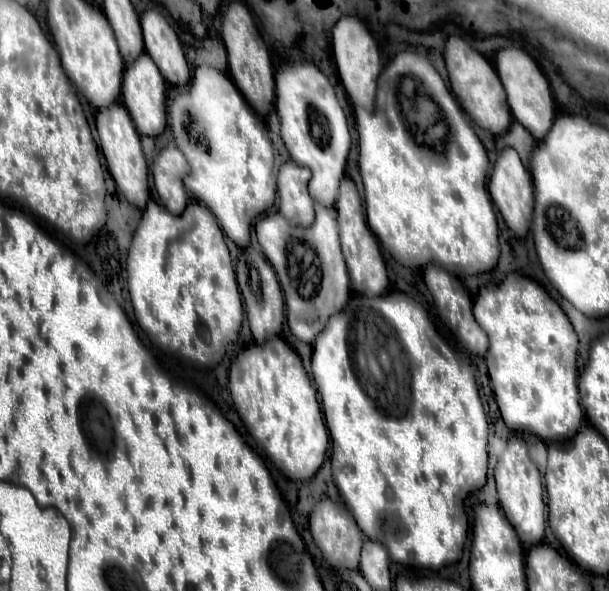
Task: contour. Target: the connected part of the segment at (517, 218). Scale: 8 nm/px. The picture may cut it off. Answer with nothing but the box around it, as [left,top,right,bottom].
[490,146,534,236]

